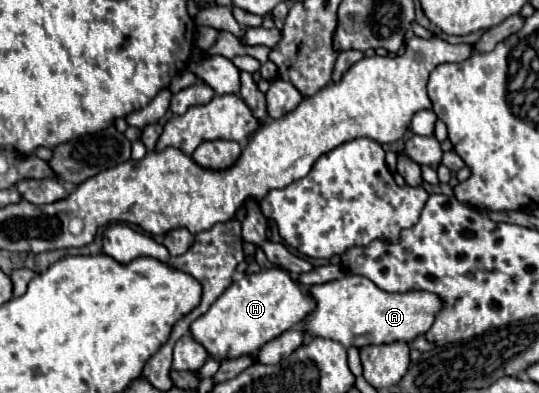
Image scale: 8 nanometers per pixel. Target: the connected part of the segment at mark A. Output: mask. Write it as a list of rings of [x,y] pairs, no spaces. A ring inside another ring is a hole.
[[[347,274],[341,280],[317,284],[309,288],[309,296],[315,300],[315,310],[303,320],[303,332],[307,336],[319,336],[341,342],[345,348],[363,348],[369,344],[389,344],[389,342],[411,342],[415,336],[425,334],[435,314],[441,310],[443,302],[431,292],[407,292],[389,294],[379,290],[371,280],[355,274]]]

